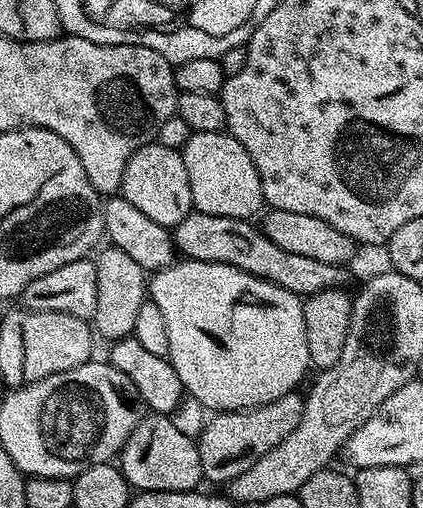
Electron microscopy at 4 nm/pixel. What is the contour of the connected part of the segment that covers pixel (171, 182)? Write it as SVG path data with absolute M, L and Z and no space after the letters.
M156 144L139 148L131 156L123 172L119 194L135 204L135 208L139 208L143 216L160 226L177 226L194 209L191 184L187 180L187 168L181 159L181 151Z

